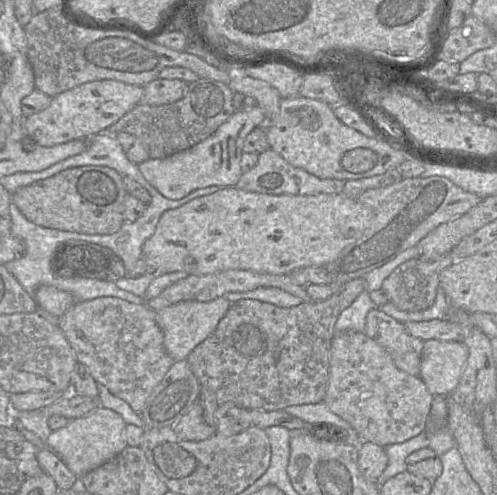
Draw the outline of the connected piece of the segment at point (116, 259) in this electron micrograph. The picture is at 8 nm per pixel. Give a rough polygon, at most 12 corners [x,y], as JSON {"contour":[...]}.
{"contour":[[75,240],[51,258],[58,277],[116,282],[127,274],[108,247]]}

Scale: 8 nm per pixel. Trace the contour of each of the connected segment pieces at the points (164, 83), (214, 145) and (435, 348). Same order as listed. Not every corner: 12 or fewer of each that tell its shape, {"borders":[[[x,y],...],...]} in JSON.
{"borders":[[[157,77],[144,87],[139,104],[180,100],[188,83]],[[235,111],[203,141],[139,170],[163,196],[233,187],[244,139],[265,123]],[[425,340],[420,375],[451,395],[468,358],[463,342]]]}

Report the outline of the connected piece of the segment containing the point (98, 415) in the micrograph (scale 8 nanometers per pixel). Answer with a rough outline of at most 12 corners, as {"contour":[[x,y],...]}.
{"contour":[[99,407],[46,445],[80,478],[128,446],[125,421]]}

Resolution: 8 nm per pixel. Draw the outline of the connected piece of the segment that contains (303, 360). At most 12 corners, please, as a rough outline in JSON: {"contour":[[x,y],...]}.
{"contour":[[357,278],[231,303],[187,357],[219,405],[322,402]]}

